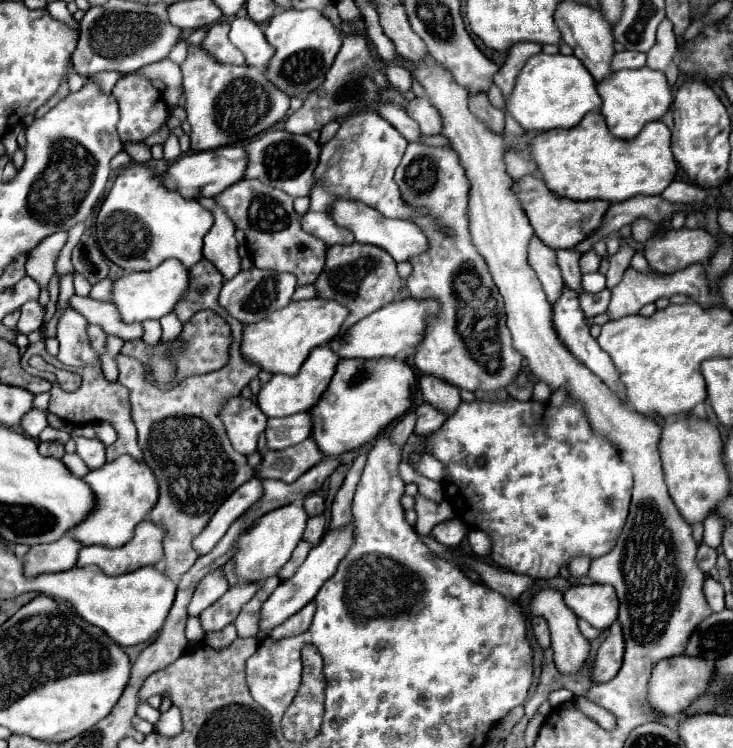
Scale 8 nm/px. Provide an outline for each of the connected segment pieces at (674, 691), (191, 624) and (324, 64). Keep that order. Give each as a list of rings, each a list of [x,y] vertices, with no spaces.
[[[686,654],[666,658],[654,666],[654,672],[650,676],[650,684],[648,684],[650,706],[654,706],[656,710],[660,710],[668,716],[686,712],[690,708],[690,704],[706,692],[712,678],[714,678],[714,664],[710,660],[702,660],[702,658],[694,658],[694,656],[686,656]]]
[[[190,618],[188,620],[188,624],[186,624],[186,640],[188,642],[200,642],[200,640],[204,640],[202,628],[198,626],[198,618]]]
[[[282,10],[268,22],[264,34],[268,44],[276,50],[264,70],[264,76],[284,94],[300,98],[306,98],[322,84],[342,44],[340,32],[332,26],[332,22],[314,10]]]

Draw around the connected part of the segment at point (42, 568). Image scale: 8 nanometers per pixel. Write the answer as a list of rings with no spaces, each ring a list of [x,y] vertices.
[[[64,536],[52,544],[38,544],[26,554],[26,576],[38,576],[38,572],[60,572],[76,566],[82,544]]]

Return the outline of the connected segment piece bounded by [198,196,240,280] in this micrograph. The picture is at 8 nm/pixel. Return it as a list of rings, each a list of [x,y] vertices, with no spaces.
[[[198,196],[198,202],[214,216],[214,226],[204,236],[204,256],[222,272],[226,280],[230,280],[240,272],[240,256],[236,250],[238,242],[234,238],[236,226],[214,198]]]

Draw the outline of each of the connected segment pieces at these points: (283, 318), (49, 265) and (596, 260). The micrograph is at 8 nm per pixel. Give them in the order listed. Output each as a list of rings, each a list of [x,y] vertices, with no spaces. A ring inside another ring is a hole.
[[[322,298],[302,300],[302,302],[290,302],[286,308],[272,312],[260,322],[246,324],[242,330],[242,356],[256,364],[260,370],[266,370],[270,374],[298,374],[300,366],[308,358],[310,350],[322,344],[328,344],[342,326],[346,318],[346,308],[342,304],[334,304]]]
[[[58,232],[54,236],[48,236],[46,240],[42,240],[42,244],[38,244],[38,248],[34,248],[34,252],[28,254],[26,272],[40,286],[38,300],[42,302],[42,306],[46,306],[46,302],[49,302],[48,282],[54,276],[54,266],[56,266],[56,260],[58,260],[60,250],[64,248],[66,240],[68,240],[68,234]]]
[[[592,250],[584,252],[582,258],[580,258],[580,270],[582,270],[582,274],[596,272],[598,266],[600,266],[600,260],[602,260],[602,258],[600,258],[596,252],[592,252]]]

